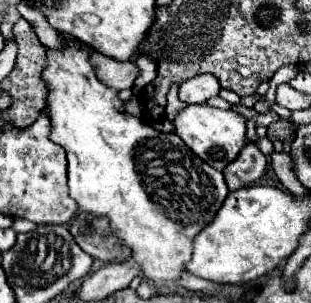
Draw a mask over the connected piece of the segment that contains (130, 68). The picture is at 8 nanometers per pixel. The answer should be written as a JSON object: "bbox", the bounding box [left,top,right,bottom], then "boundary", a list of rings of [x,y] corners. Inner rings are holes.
{"bbox":[92,52,140,90],"boundary":[[[92,52],[92,62],[96,64],[98,78],[114,90],[132,88],[134,80],[140,74],[140,70],[134,62],[118,62],[108,56],[102,56],[100,52]]]}

